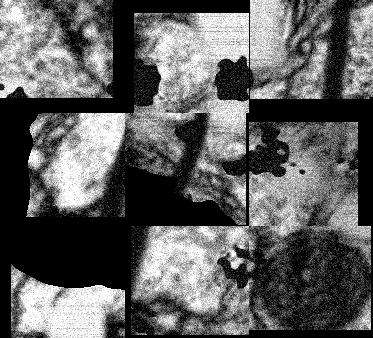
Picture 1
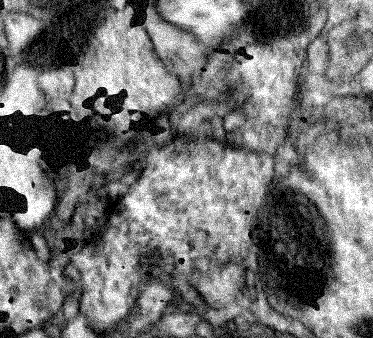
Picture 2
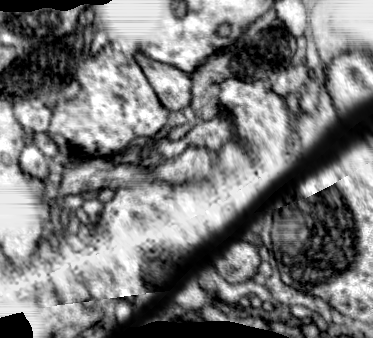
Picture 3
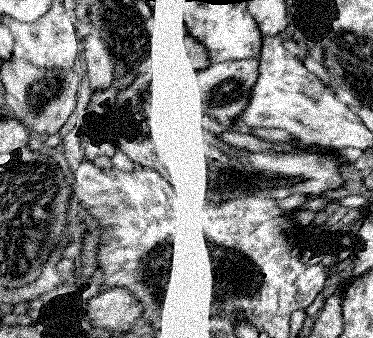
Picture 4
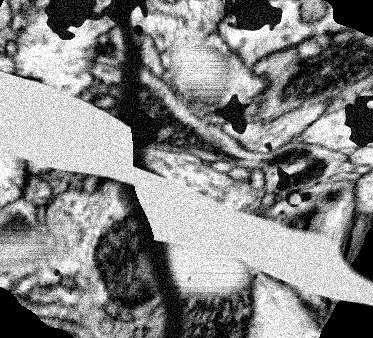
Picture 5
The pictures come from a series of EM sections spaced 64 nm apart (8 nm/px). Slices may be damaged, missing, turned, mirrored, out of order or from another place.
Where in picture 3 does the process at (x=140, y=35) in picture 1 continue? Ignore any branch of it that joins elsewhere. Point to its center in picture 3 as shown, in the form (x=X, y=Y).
(x=258, y=110)

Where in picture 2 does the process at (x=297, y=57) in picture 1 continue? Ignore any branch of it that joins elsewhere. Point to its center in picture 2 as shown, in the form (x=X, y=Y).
(x=71, y=307)

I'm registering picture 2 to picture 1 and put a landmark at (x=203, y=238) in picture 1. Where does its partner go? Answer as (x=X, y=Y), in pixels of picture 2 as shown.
(x=113, y=48)

